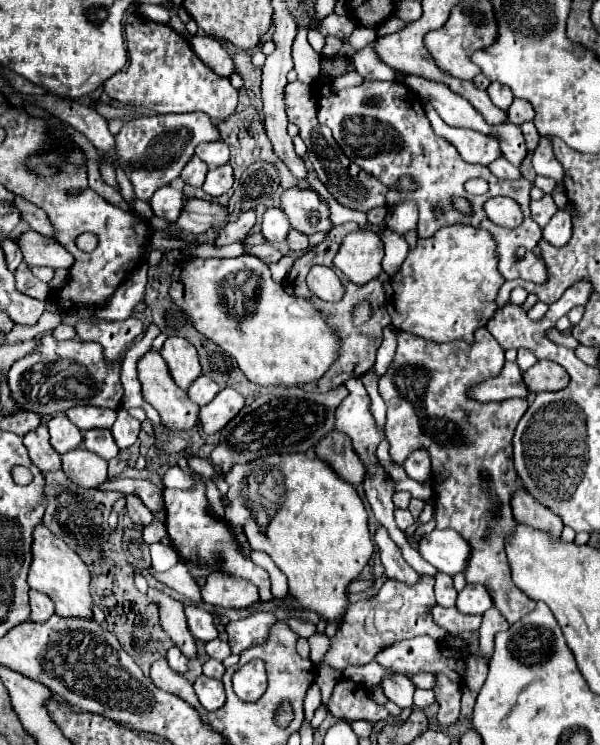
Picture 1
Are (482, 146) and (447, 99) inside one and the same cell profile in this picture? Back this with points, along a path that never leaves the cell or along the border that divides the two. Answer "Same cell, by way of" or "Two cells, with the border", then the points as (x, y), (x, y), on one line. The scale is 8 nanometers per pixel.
Two cells, with the border (424, 103), (430, 102), (430, 105), (433, 105), (438, 115), (448, 125), (475, 129), (480, 133), (485, 133), (487, 136), (494, 135)

